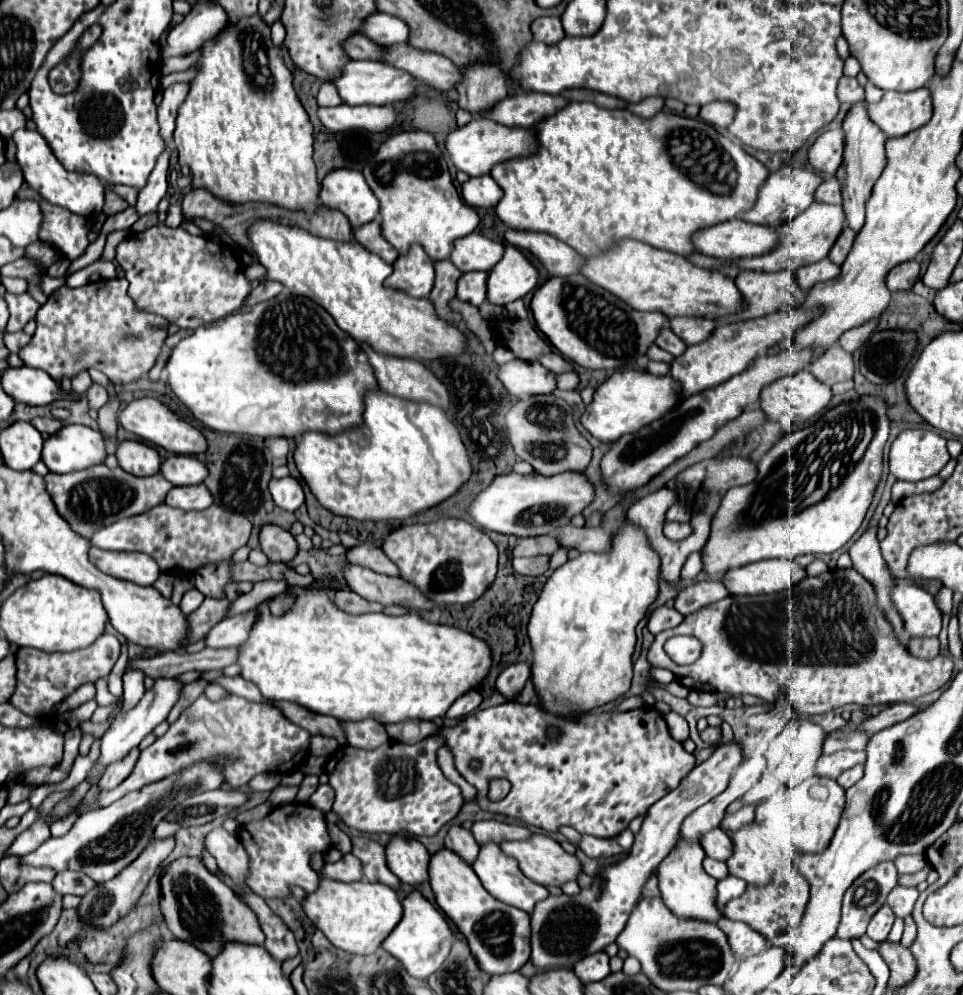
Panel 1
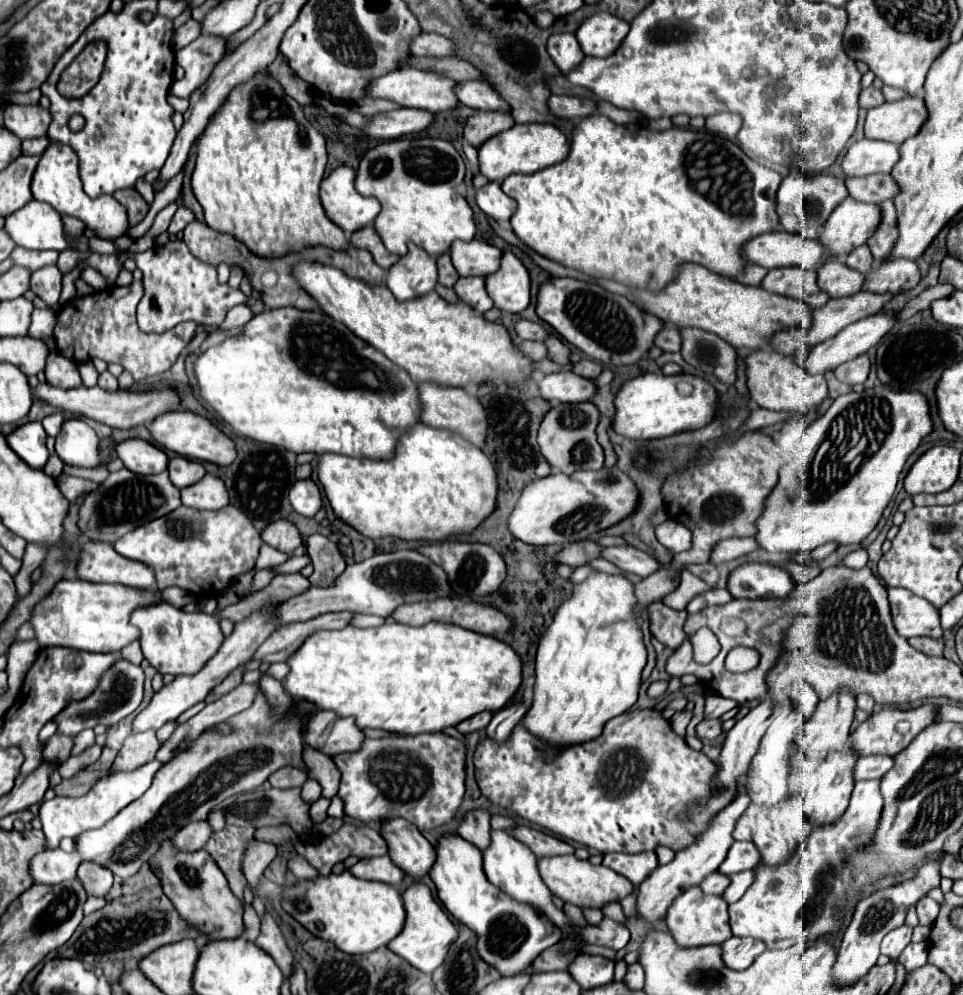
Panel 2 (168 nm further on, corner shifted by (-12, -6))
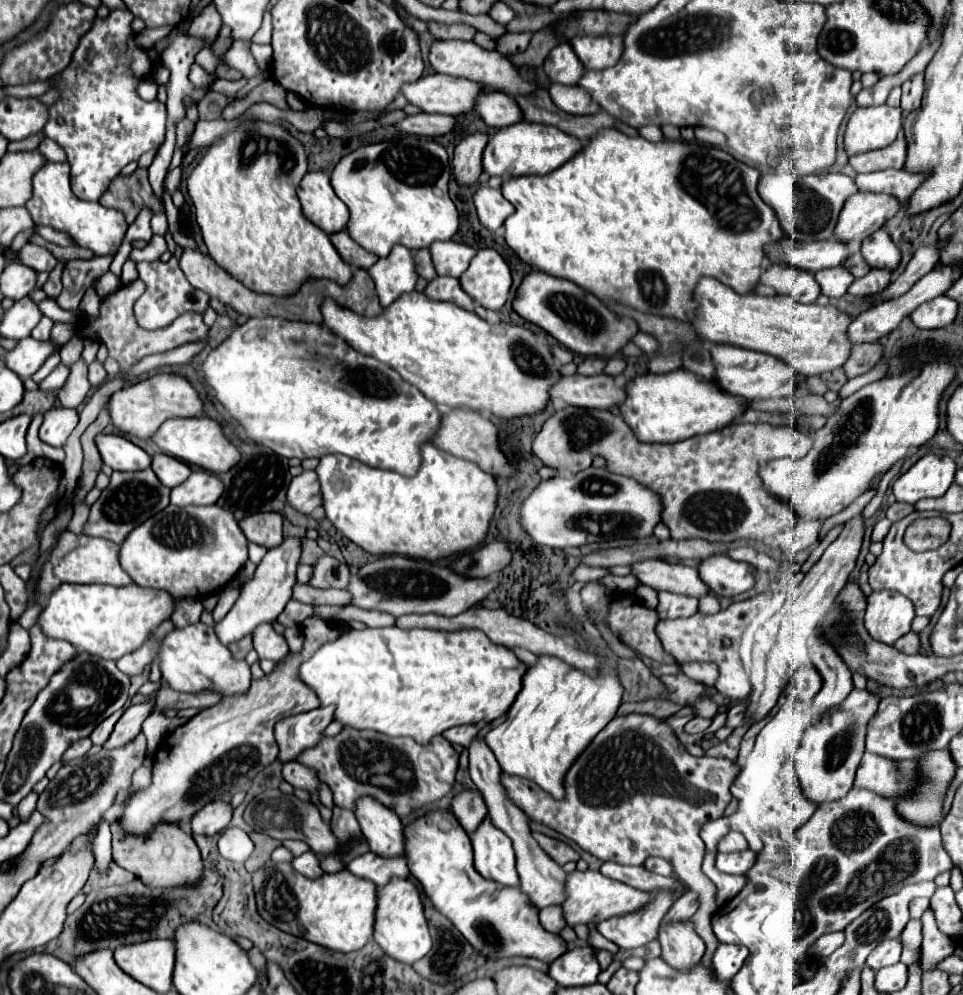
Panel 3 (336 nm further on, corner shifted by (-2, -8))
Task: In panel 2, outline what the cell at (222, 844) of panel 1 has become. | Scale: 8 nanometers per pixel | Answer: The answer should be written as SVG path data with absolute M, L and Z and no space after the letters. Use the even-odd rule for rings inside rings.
M264 911L264 915L262 915L260 935L258 935L258 939L256 939L254 943L256 943L260 949L264 949L264 951L276 961L276 965L282 969L284 977L290 975L292 961L294 961L294 959L292 959L292 953L290 953L290 949L288 949L288 945L286 945L286 939L284 939L278 923L274 921L274 917L272 917L268 911Z

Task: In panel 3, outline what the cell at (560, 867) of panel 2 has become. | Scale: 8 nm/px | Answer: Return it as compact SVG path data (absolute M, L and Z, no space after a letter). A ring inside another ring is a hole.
M574 871L566 879L566 901L562 909L568 925L576 927L578 923L600 923L602 919L624 917L626 913L638 913L638 909L642 909L646 901L650 901L650 893L638 891L620 881L604 877L598 871L584 871L584 873Z

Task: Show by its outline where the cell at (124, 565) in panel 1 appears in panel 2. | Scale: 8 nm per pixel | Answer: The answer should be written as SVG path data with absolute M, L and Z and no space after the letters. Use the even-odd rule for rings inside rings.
M86 541L80 553L76 575L96 583L120 583L136 589L154 589L156 577L152 569L140 561L132 561L102 541Z

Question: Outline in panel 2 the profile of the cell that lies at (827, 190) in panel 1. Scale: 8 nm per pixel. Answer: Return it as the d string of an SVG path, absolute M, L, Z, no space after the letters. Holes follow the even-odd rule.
M866 175L866 177L850 177L846 179L848 195L862 203L880 203L884 199L892 199L896 195L896 185L890 175Z

